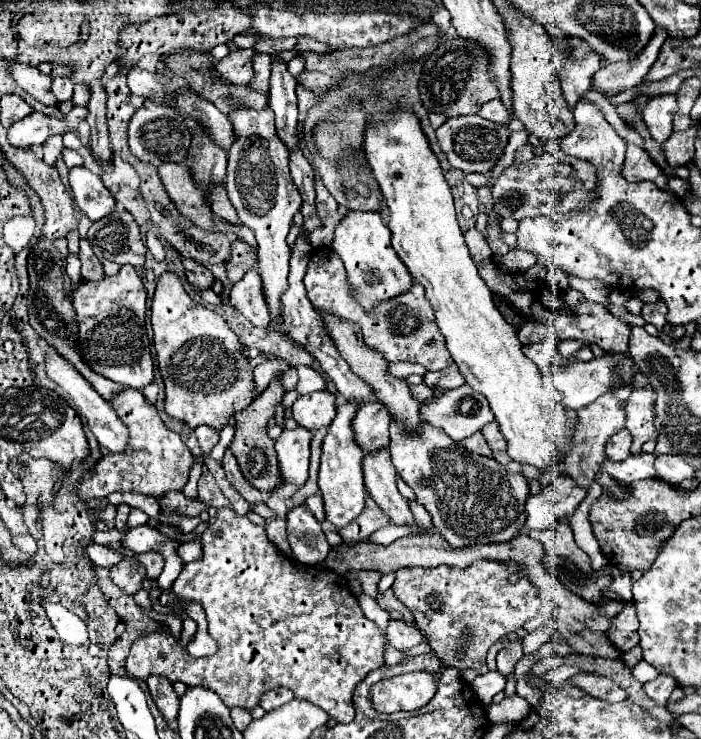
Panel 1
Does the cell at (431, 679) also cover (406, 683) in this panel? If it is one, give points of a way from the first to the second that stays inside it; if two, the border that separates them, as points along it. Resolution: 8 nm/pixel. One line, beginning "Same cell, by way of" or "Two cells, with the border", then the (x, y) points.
Same cell, by way of (418, 677)

